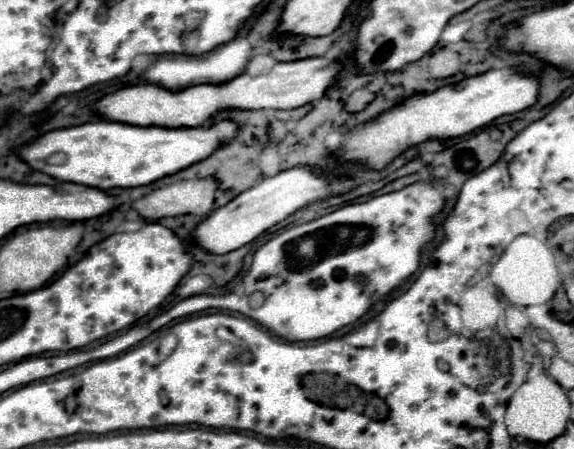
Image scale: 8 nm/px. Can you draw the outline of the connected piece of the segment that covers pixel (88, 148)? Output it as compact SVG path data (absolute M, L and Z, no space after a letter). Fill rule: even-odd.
M110 120L86 122L82 126L60 128L40 136L36 142L22 148L20 156L36 170L52 178L86 184L94 188L132 188L152 184L172 176L190 164L214 154L222 144L228 144L238 134L234 120L220 120L198 128L162 128L162 126L132 126ZM64 152L64 164L48 164L48 158Z

